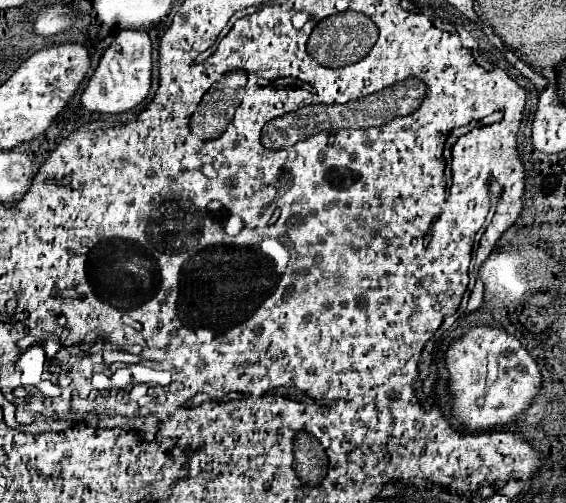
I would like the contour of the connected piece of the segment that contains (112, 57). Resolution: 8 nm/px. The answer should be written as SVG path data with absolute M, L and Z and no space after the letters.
M122 30L117 36L117 42L113 42L100 58L100 66L96 68L96 74L90 78L82 94L82 106L92 112L120 114L138 106L148 96L150 86L152 86L152 40L145 31Z

